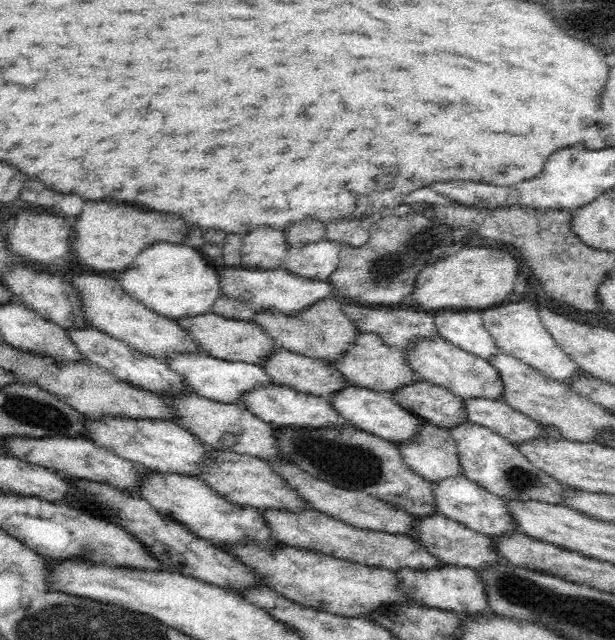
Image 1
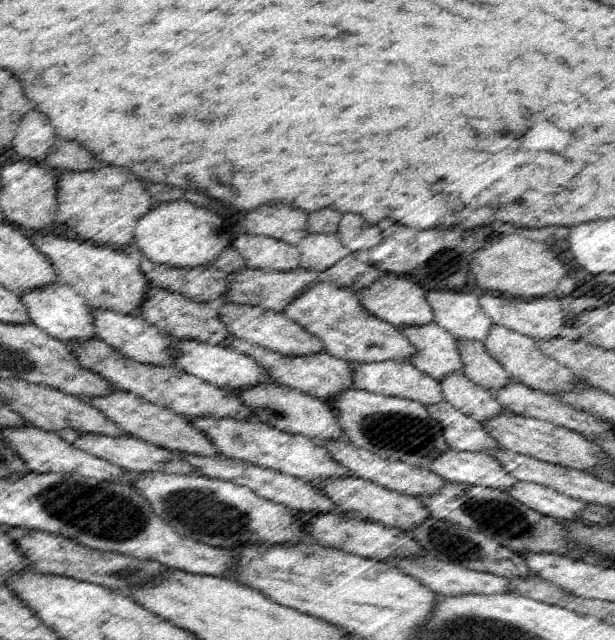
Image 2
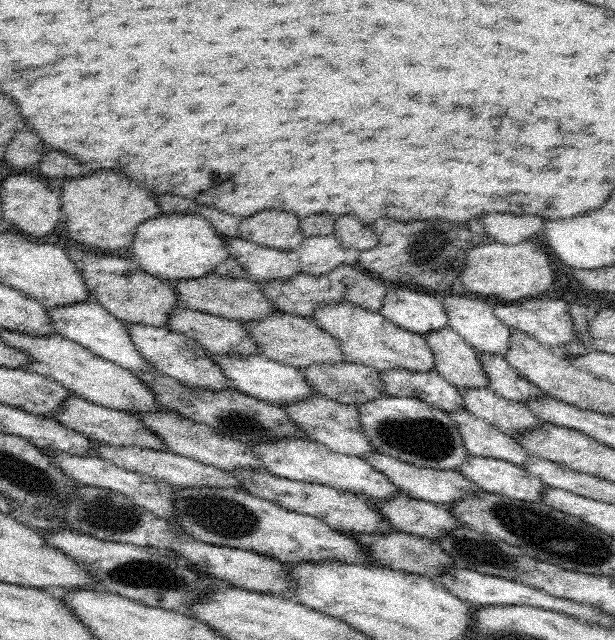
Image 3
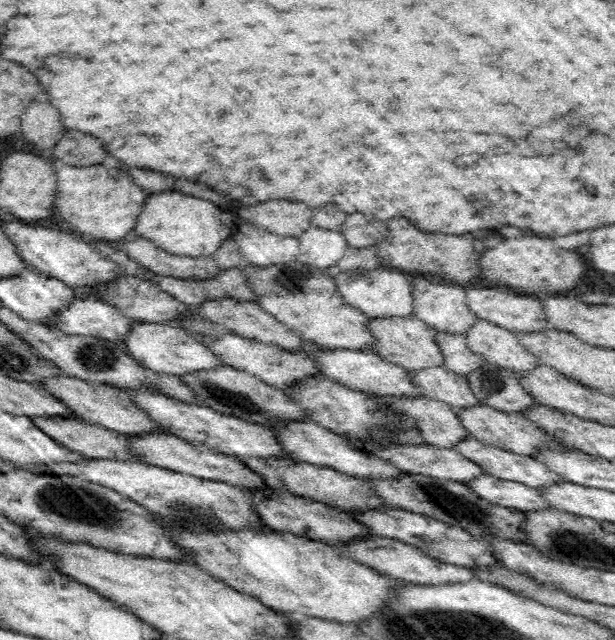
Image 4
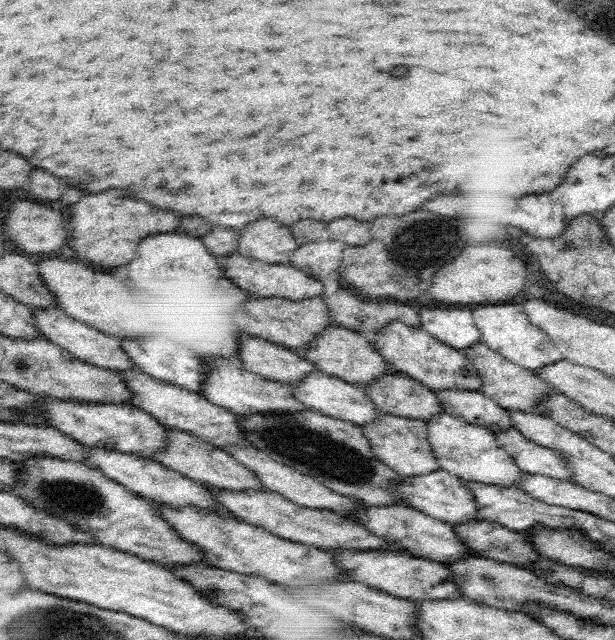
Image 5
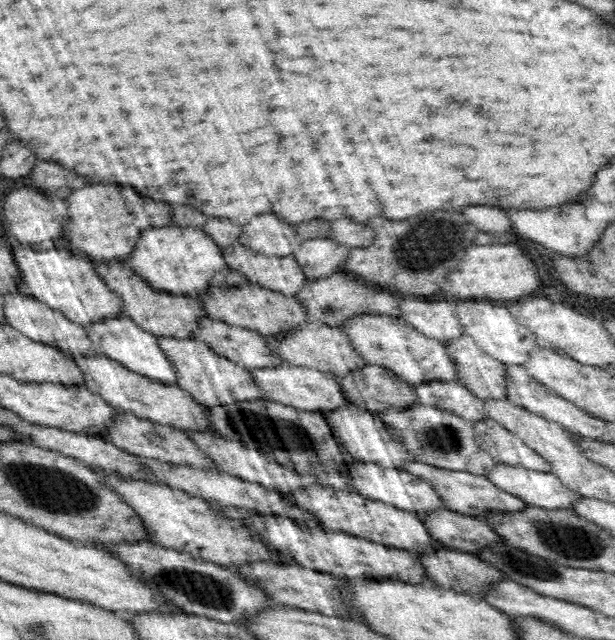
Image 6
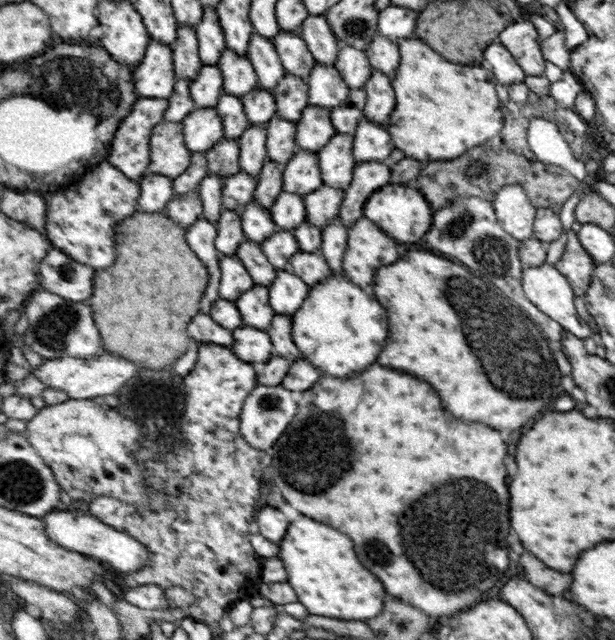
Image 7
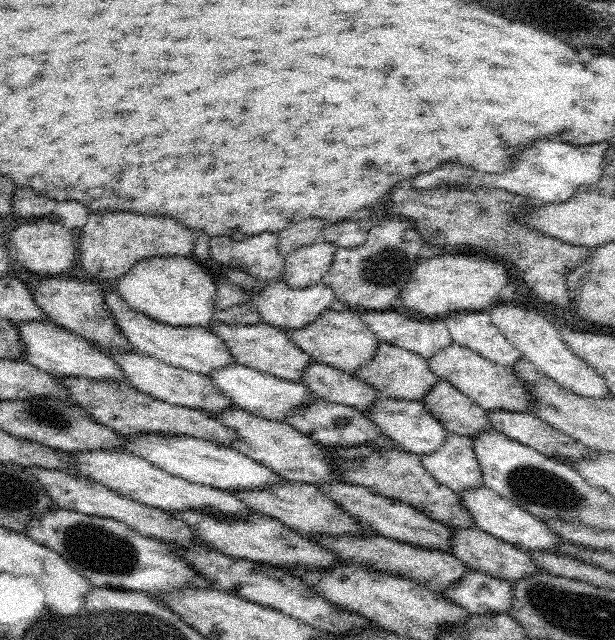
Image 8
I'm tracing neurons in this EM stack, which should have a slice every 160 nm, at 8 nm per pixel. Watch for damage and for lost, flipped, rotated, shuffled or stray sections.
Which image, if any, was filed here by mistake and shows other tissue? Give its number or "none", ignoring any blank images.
7

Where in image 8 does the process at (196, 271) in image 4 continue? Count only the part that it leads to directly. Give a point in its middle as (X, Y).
(341, 339)

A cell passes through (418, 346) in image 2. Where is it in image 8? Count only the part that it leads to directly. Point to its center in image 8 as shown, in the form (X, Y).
(608, 426)

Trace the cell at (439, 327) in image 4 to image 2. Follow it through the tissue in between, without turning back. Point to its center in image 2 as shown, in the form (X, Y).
(458, 314)

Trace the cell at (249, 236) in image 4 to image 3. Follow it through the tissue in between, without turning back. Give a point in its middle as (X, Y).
(262, 262)

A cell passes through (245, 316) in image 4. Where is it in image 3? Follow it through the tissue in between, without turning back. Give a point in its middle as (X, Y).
(293, 341)

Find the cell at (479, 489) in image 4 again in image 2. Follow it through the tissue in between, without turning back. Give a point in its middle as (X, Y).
(543, 501)

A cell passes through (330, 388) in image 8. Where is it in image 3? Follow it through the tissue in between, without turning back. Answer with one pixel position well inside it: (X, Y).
(218, 336)

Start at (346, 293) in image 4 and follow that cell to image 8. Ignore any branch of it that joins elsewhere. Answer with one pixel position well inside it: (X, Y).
(475, 331)

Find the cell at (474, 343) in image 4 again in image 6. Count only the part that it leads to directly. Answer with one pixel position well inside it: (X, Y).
(597, 392)

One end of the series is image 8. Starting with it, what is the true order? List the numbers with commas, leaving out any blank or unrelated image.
8, 1, 5, 6, 3, 2, 4

